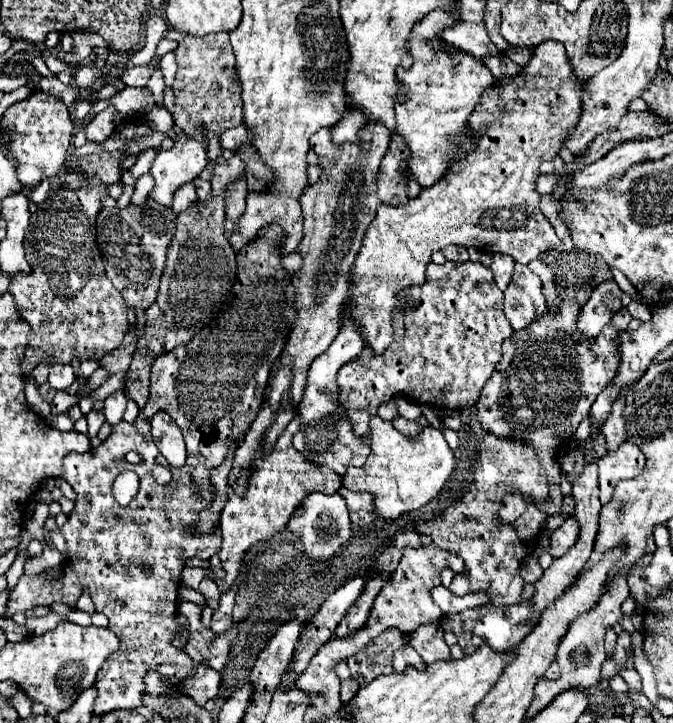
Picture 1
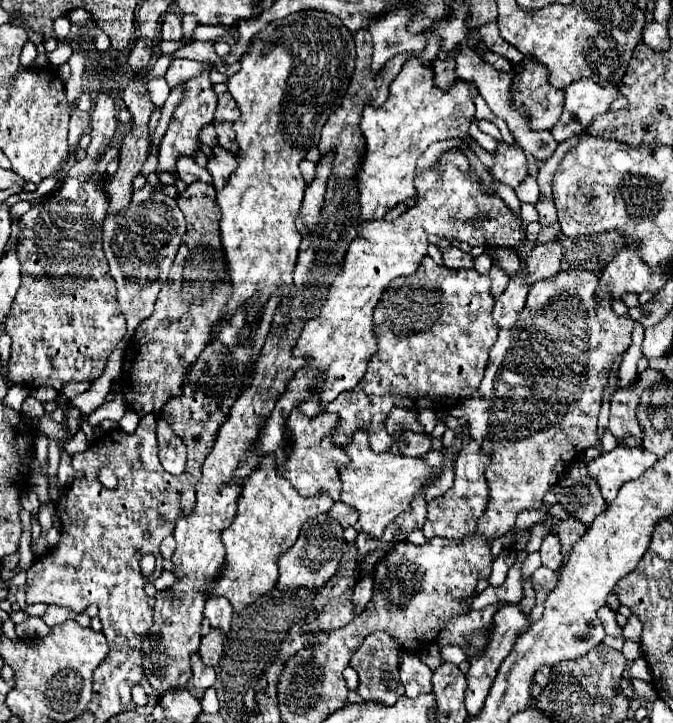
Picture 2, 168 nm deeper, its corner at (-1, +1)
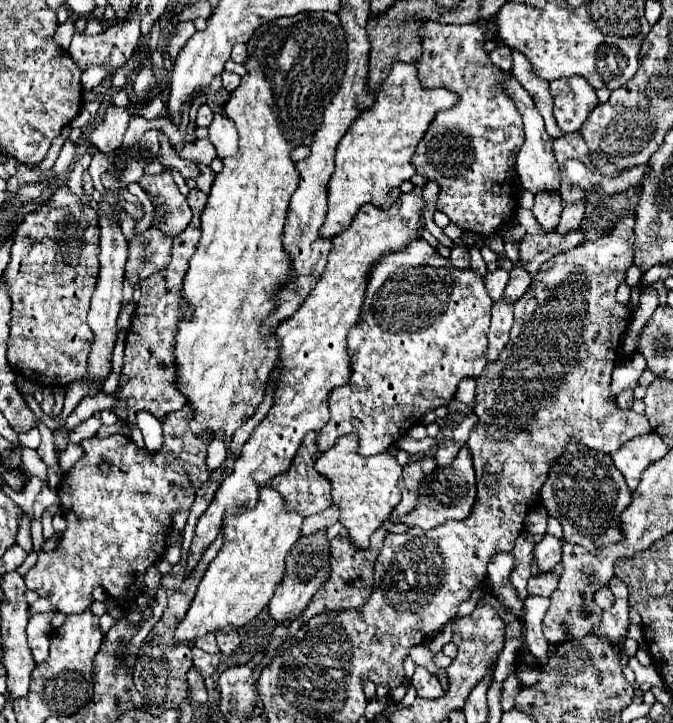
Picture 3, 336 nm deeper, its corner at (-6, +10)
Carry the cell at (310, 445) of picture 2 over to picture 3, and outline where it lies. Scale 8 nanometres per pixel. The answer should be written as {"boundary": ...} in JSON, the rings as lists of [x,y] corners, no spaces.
{"boundary":[[[316,431],[308,433],[304,439],[302,439],[302,445],[298,447],[298,453],[294,455],[294,461],[290,465],[290,469],[284,473],[284,475],[278,475],[270,481],[270,487],[276,489],[282,499],[286,501],[288,509],[296,509],[296,513],[302,513],[302,517],[310,517],[310,515],[316,515],[324,509],[330,507],[330,481],[326,481],[316,469],[314,469],[314,461],[318,457],[318,451],[316,451]]]}

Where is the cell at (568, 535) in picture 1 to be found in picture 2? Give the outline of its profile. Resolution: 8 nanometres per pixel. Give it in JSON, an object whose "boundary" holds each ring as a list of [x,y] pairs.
{"boundary":[[[547,534],[547,538],[541,544],[541,550],[539,550],[543,566],[547,566],[551,570],[557,570],[561,566],[563,556],[561,556],[561,546],[559,544],[561,544],[561,540],[559,540],[557,534]]]}

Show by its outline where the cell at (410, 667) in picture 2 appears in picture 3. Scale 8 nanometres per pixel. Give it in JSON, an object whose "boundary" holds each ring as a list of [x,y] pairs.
{"boundary":[[[424,667],[416,669],[416,673],[412,677],[412,687],[416,687],[418,697],[422,697],[422,699],[438,699],[444,693],[440,681],[434,675],[430,675]]]}

